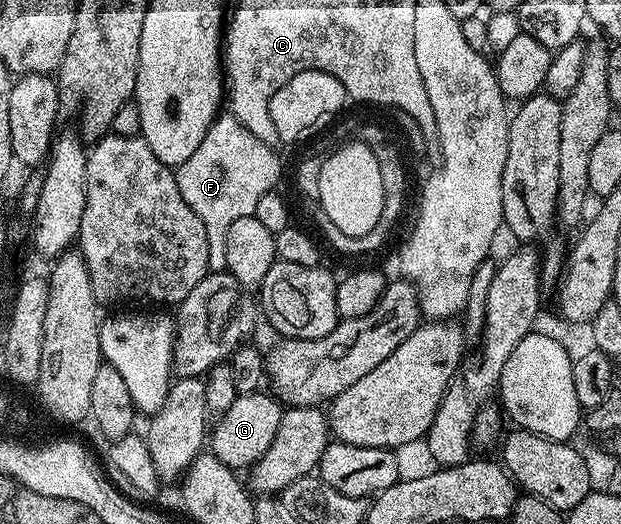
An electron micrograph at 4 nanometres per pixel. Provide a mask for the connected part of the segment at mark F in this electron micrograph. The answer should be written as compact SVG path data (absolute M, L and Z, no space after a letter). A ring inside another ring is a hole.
M227 111L221 112L212 121L210 131L206 131L206 139L198 143L194 150L194 155L186 159L186 163L175 166L176 182L178 191L182 191L182 199L202 219L202 227L206 227L206 239L210 247L208 256L208 268L211 272L222 273L226 270L226 230L234 219L253 216L258 207L258 199L266 195L269 191L277 188L276 184L280 181L280 157L276 154L277 150L273 146L262 143L262 139L254 139L238 119Z

